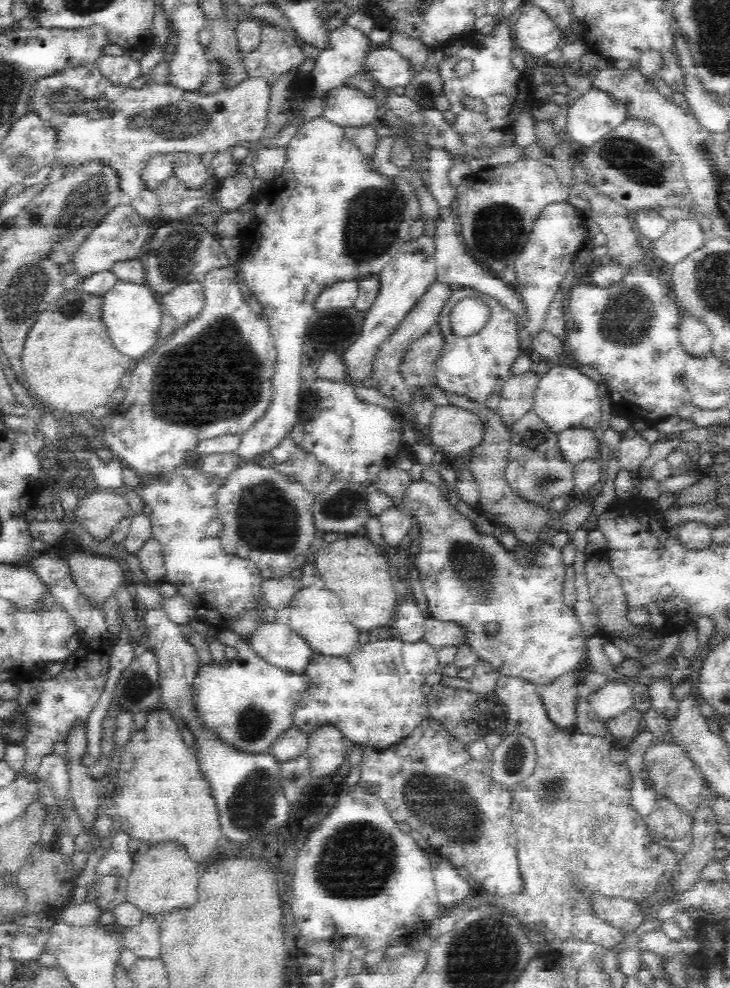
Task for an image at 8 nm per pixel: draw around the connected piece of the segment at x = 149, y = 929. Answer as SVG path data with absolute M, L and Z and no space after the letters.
M143 916L138 926L126 928L126 941L137 957L159 958L159 921L154 916Z

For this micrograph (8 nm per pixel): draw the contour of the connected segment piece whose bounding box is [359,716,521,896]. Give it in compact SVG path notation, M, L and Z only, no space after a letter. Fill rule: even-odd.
M426 716L423 718L422 723L418 724L418 727L410 733L400 744L394 746L394 748L388 748L384 751L376 751L370 748L364 747L363 759L360 763L361 767L361 779L360 783L363 785L369 785L374 789L374 792L378 793L386 801L386 807L390 809L390 813L394 819L399 822L405 822L410 827L422 834L427 840L428 846L434 850L438 855L444 856L446 860L450 861L456 868L464 866L471 878L474 885L481 889L482 893L504 896L510 893L517 893L519 891L520 875L518 874L517 865L517 852L516 845L517 839L511 820L511 798L512 792L503 788L503 786L494 780L493 772L491 769L491 758L489 753L480 760L480 762L474 760L468 753L469 746L463 744L463 742L448 732L438 720Z

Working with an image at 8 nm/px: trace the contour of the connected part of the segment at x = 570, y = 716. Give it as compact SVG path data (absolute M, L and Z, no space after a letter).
M578 672L566 673L554 683L538 685L537 692L546 717L554 727L563 730L575 726Z

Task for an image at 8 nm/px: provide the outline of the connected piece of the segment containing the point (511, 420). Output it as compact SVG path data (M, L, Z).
M524 373L510 378L501 386L501 395L495 413L510 428L523 414L533 408L533 396L539 376Z

